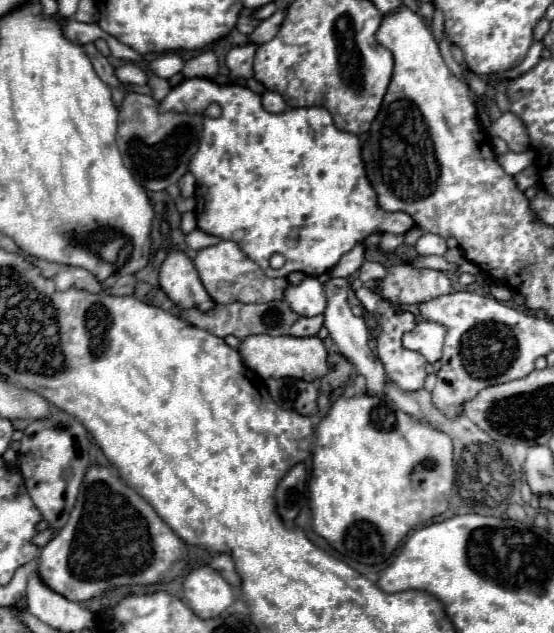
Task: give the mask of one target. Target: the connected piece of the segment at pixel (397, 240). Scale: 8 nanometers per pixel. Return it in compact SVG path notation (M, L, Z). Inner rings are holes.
M385 233L381 237L380 249L383 252L391 252L402 243L404 237L405 234L393 235L390 233Z

